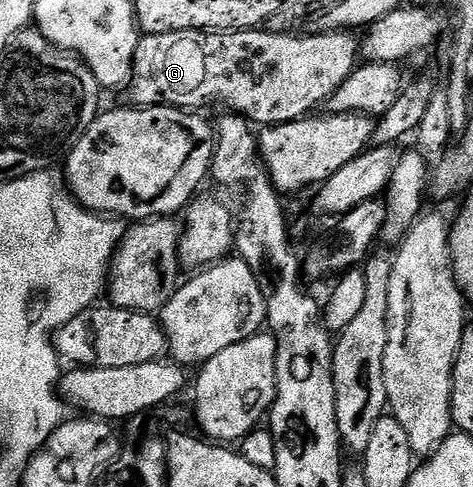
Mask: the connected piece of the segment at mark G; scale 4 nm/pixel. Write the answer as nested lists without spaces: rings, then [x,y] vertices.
[[[200,30],[195,32],[171,32],[170,34],[158,34],[157,36],[145,36],[141,35],[140,41],[138,42],[138,50],[134,54],[134,62],[132,63],[132,79],[128,81],[126,85],[126,93],[128,92],[127,103],[129,105],[138,108],[154,108],[157,106],[171,106],[173,108],[182,108],[185,110],[200,110],[203,104],[212,104],[217,100],[220,104],[229,104],[233,113],[239,114],[244,117],[245,120],[251,122],[256,126],[271,126],[273,124],[285,124],[291,120],[302,120],[305,116],[315,113],[316,108],[319,106],[327,105],[328,100],[338,90],[338,86],[342,86],[342,82],[346,82],[346,78],[350,78],[350,74],[358,67],[358,57],[360,56],[360,45],[357,37],[352,32],[318,32],[315,34],[307,34],[308,36],[296,36],[300,34],[293,34],[292,32],[270,32],[267,30]]]

